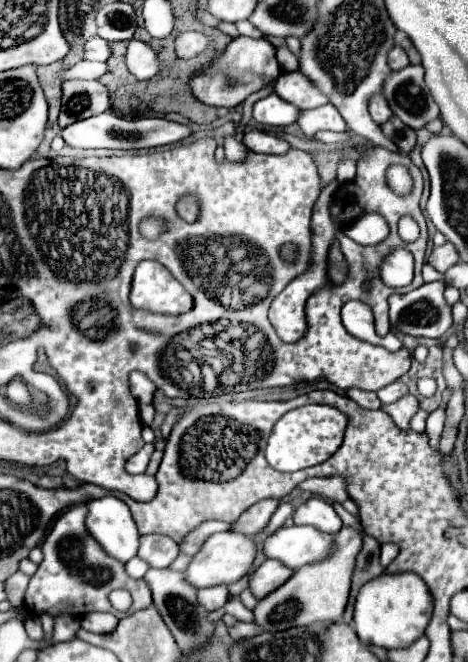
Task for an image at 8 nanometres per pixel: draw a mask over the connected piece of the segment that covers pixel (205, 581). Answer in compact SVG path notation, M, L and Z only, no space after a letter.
M224 531L224 533L214 533L212 537L208 537L200 551L192 557L190 565L184 571L184 579L192 585L192 587L212 587L212 585L228 585L238 581L240 577L244 577L250 571L250 565L254 561L256 555L256 547L252 543L250 537L234 533L234 531Z

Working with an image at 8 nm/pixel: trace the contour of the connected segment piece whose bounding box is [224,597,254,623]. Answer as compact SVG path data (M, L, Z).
M238 597L230 599L230 601L224 605L224 611L226 611L226 613L230 613L230 615L234 615L238 621L248 621L248 623L252 623L252 621L254 621L254 613L252 613L252 611L248 611L248 609L240 603L240 599L238 599Z

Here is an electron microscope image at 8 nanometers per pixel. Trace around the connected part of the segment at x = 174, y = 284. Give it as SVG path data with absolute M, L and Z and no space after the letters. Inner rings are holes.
M140 261L134 279L130 301L138 309L160 313L184 313L192 307L192 297L158 261Z

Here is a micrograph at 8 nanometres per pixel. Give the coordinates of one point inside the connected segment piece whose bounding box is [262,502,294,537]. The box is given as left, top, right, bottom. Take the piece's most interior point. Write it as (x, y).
(284, 511)

